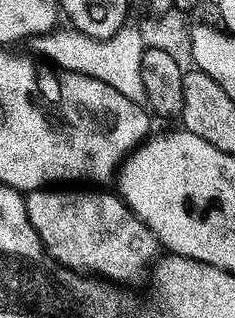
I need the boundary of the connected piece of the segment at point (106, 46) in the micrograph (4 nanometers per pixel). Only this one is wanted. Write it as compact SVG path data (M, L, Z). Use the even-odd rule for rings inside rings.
M139 26L120 27L118 33L108 39L95 39L89 35L83 35L81 31L75 29L60 30L53 29L46 35L36 35L30 40L30 47L37 51L35 54L41 60L47 61L49 64L57 63L57 65L52 65L55 65L60 71L73 71L90 77L98 77L98 81L106 81L106 85L118 89L118 93L130 97L130 101L138 104L144 103L142 53L145 45L140 36Z

